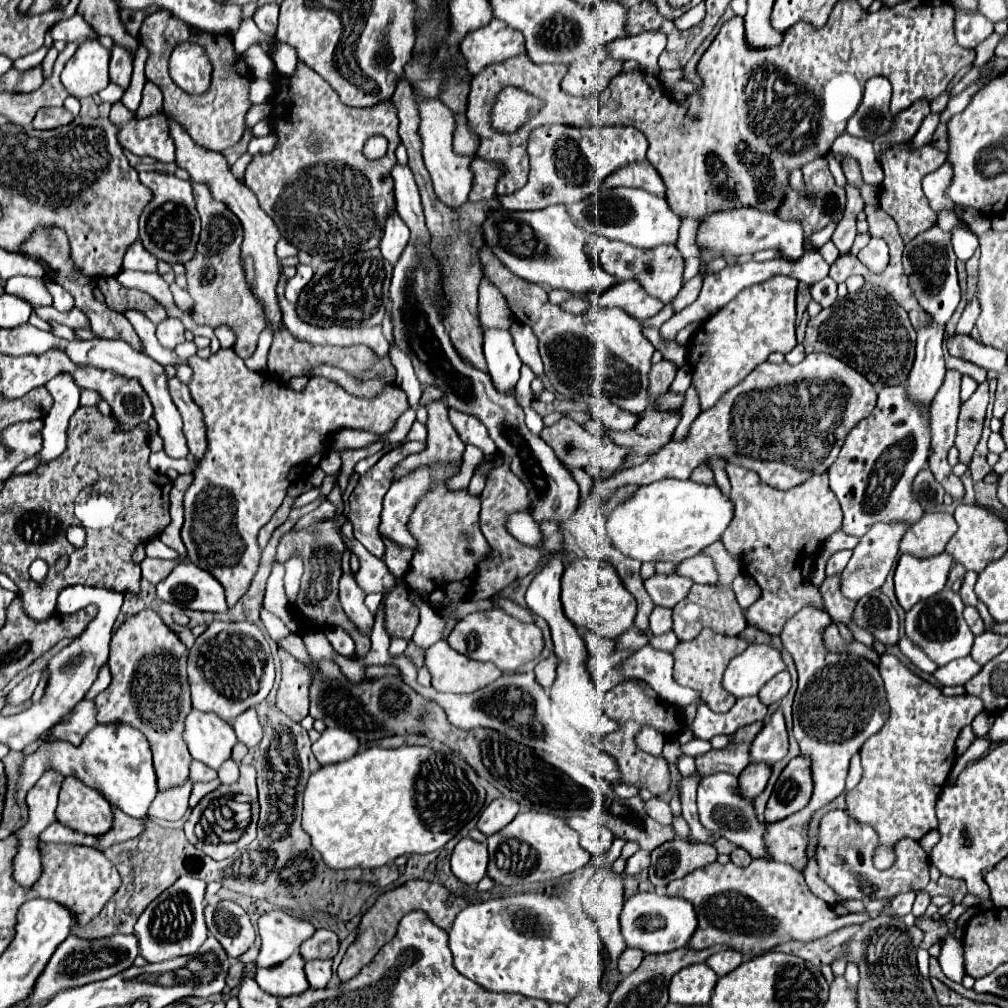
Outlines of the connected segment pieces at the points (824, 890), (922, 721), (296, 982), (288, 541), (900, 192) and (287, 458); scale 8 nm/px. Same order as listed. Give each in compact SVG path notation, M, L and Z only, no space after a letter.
M809 860L807 862L807 868L805 868L805 882L809 886L809 890L819 896L821 900L825 900L827 904L835 904L835 902L845 902L837 892L833 892L825 882L823 878L819 876L819 870L817 870L817 862L815 860Z
M881 654L879 656L879 672L885 682L887 690L887 702L889 702L889 718L883 724L883 728L873 734L861 748L861 764L863 764L863 778L861 782L845 794L847 800L847 814L853 816L861 824L869 824L877 836L879 844L875 848L873 864L875 868L883 870L889 868L895 862L895 844L901 838L913 838L921 840L929 830L937 828L937 816L935 816L935 802L939 798L939 792L955 764L955 740L961 732L961 728L969 726L973 718L983 710L983 702L971 694L963 696L945 696L937 686L921 680L917 674L913 674L903 662L899 662L893 654Z
M301 954L289 956L283 964L277 964L275 968L259 968L257 970L257 984L267 994L273 994L277 998L287 998L301 994L309 988L309 982L303 972L305 960Z
M335 518L323 524L315 524L303 532L287 532L277 548L277 560L285 562L293 552L299 552L305 564L305 572L301 578L301 590L299 590L299 606L293 608L295 616L299 618L301 626L305 630L323 630L327 626L343 626L356 645L356 653L364 657L371 647L370 636L364 635L351 624L347 614L343 612L339 598L337 598L337 582L341 578L341 554L345 550L345 544L337 532Z
M909 143L888 148L879 158L879 164L883 168L883 182L879 190L879 206L885 210L899 226L899 234L905 242L913 240L919 232L929 230L937 224L937 214L931 210L923 190L921 190L921 178L939 166L943 166L947 160L947 153L935 148L931 143L920 149L910 148Z
M219 348L207 360L193 356L189 358L193 380L189 384L195 404L205 414L209 448L205 458L193 470L193 484L185 492L185 524L181 538L185 542L189 560L211 572L225 588L229 608L249 590L253 576L259 570L261 548L257 544L259 530L273 518L277 508L287 496L287 488L295 482L303 482L319 466L321 458L329 448L331 434L341 428L361 428L377 434L393 430L397 418L409 410L405 392L399 386L387 386L385 392L375 400L363 400L349 396L341 386L325 378L311 378L307 386L297 392L287 384L273 380L267 372L249 370L233 348Z

